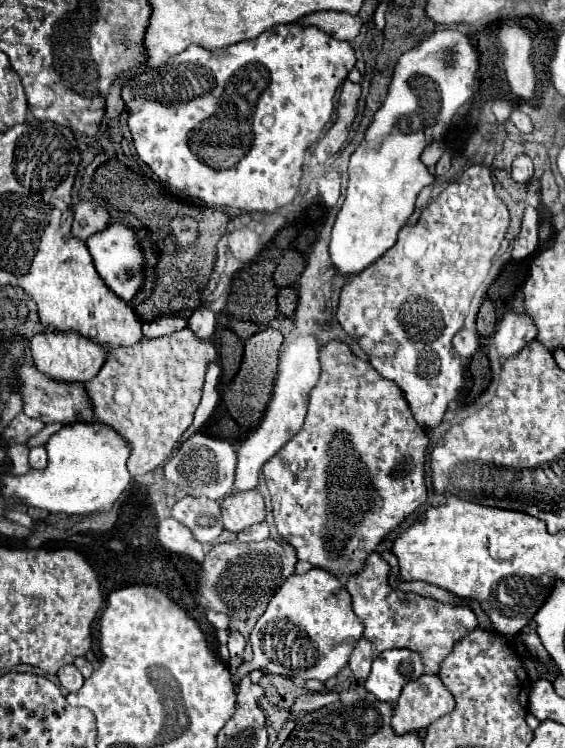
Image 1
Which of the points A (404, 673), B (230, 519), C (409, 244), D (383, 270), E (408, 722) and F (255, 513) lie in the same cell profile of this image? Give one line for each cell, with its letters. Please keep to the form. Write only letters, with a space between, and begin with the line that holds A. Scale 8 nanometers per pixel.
A
B F
C D
E

